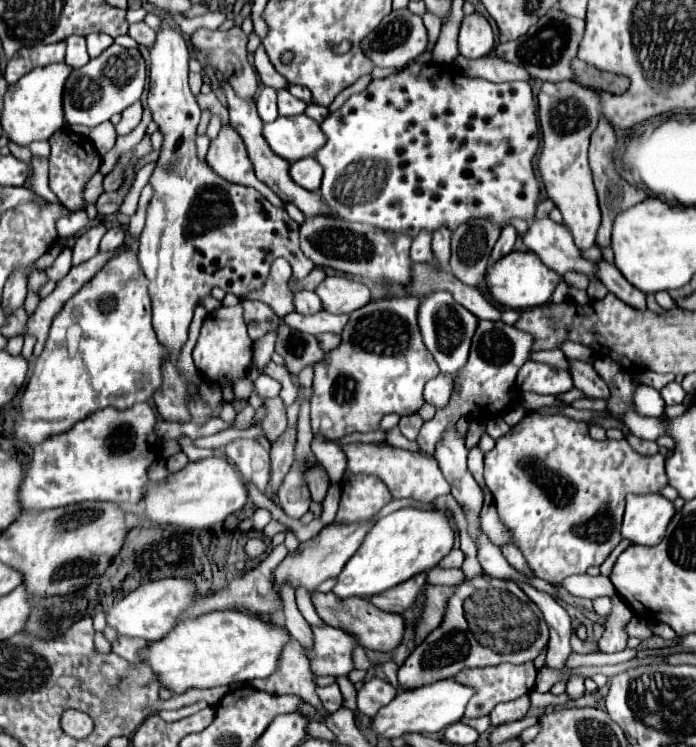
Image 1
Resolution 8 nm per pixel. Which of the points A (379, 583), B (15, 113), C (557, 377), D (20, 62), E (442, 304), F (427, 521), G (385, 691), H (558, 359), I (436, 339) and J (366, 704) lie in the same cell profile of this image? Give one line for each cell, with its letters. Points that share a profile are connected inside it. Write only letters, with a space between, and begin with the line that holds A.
A F
B
C
D
E I
G J
H

